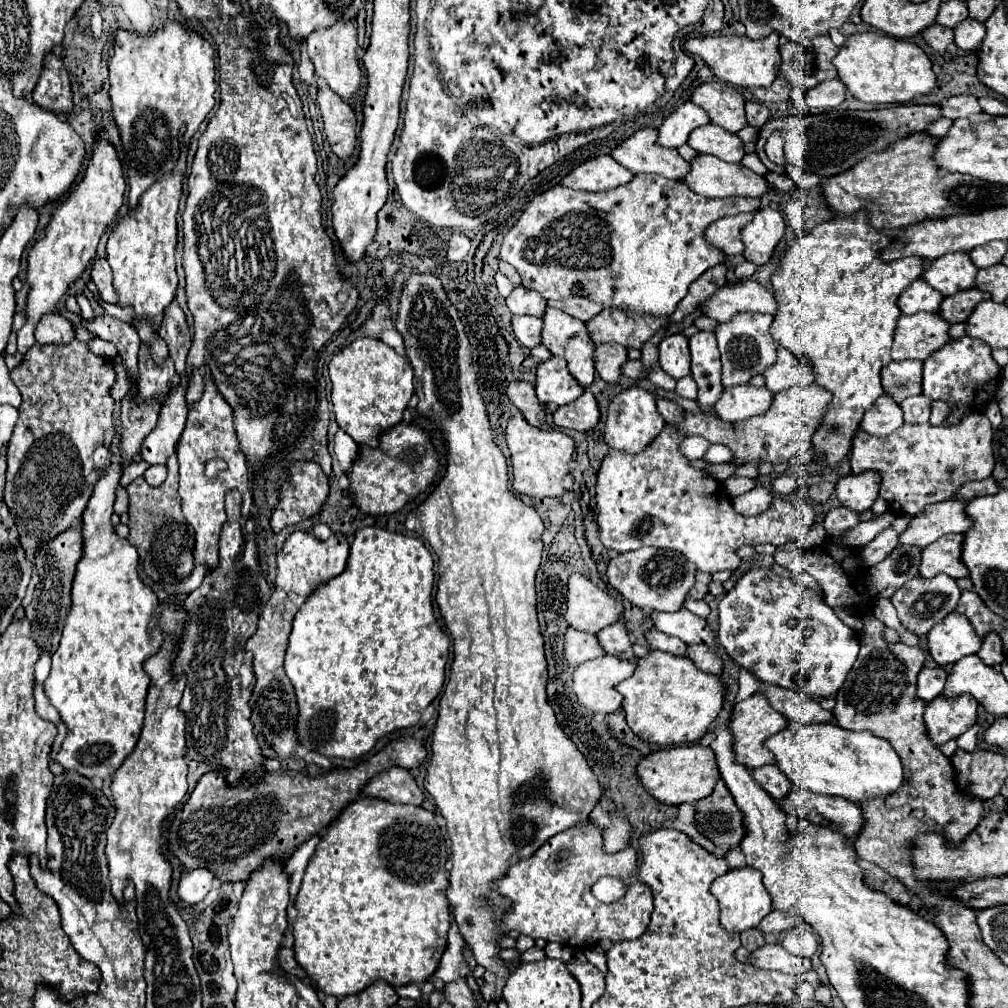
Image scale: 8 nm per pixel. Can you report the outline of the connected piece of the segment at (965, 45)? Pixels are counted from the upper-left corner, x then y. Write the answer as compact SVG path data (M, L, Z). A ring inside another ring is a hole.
M965 19L955 27L955 45L963 51L977 51L985 39L985 25L981 21Z

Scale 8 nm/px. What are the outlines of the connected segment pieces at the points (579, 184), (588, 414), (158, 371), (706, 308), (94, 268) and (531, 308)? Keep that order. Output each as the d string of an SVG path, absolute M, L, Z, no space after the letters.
M599 155L587 159L579 167L575 167L563 181L563 187L569 189L583 189L583 191L609 191L629 183L633 175L627 169L621 169L617 161L609 155Z
M585 391L575 401L559 407L553 413L553 423L561 429L573 429L573 431L589 431L599 421L599 409L597 399Z
M141 343L139 349L139 379L137 379L137 389L139 389L139 401L151 399L155 395L165 395L169 389L169 379L173 377L173 359L167 357L163 365L157 365L151 359L149 345Z
M741 279L737 283L723 285L713 293L703 305L703 315L709 319L715 319L717 323L729 321L733 313L739 311L757 311L757 313L775 313L777 303L773 301L773 295L751 279Z
M101 257L91 263L91 281L95 283L97 291L101 291L103 301L117 303L117 291L113 289L113 277L111 277L111 267L107 259Z
M515 287L511 291L511 295L505 299L509 311L513 315L533 315L533 317L541 317L541 313L545 313L545 299L531 289L525 287Z

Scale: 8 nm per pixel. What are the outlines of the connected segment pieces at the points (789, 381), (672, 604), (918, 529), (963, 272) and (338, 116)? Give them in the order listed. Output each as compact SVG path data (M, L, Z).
M777 349L777 361L763 373L765 387L771 393L779 393L781 389L789 389L793 385L809 385L813 383L813 371L805 361L797 361L787 349Z
M641 547L637 551L611 557L607 565L607 583L643 611L677 611L683 607L683 601L693 587L693 573L695 567L689 565L681 553Z
M947 499L937 505L927 505L921 513L917 513L909 521L909 527L899 535L897 545L923 549L947 533L965 533L969 525L969 517L965 517L965 503Z
M951 253L929 263L923 273L923 279L943 297L949 297L957 291L971 289L975 275L977 267L971 263L967 253Z
M321 83L317 93L317 105L321 109L323 117L323 133L327 137L327 143L331 145L333 153L339 159L349 159L355 149L355 113L337 93L329 89L329 85Z

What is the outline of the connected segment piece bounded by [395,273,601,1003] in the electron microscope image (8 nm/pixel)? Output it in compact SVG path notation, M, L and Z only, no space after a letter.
M423 273L405 279L395 329L405 341L405 357L415 373L415 395L419 397L417 411L441 429L447 445L445 475L405 521L409 531L421 531L421 537L429 541L439 557L435 601L445 629L453 639L453 663L439 701L441 709L433 729L425 789L445 817L451 839L453 869L447 889L451 913L457 917L459 931L477 963L485 967L485 983L479 987L485 1003L497 1003L509 969L505 961L497 957L501 951L497 947L501 933L495 931L491 921L493 909L485 905L485 897L491 897L493 907L509 907L509 901L497 897L489 883L501 879L513 863L523 859L523 855L533 855L549 837L587 823L589 813L601 799L601 789L585 757L557 725L555 713L547 703L547 659L535 611L535 573L541 565L543 521L533 507L527 507L507 487L507 461L493 441L487 409L479 395L477 375L471 365L471 343L457 307L449 301L435 275Z

